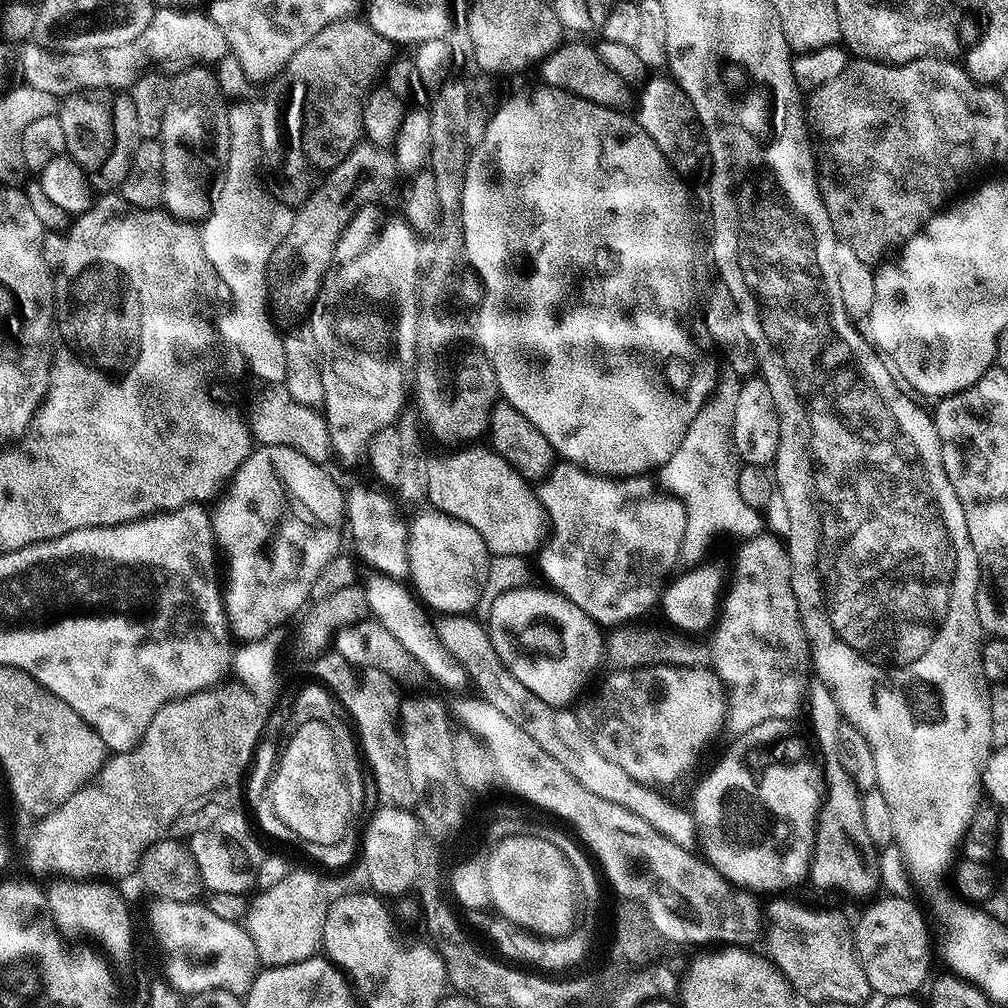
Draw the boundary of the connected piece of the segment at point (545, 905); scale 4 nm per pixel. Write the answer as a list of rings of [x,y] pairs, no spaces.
[[[507,837],[505,840],[497,840],[491,845],[493,852],[486,857],[485,876],[489,887],[491,907],[497,908],[499,915],[516,928],[527,933],[533,933],[538,937],[561,937],[572,931],[577,923],[576,902],[578,893],[576,875],[567,864],[566,858],[560,852],[552,848],[548,840],[539,838],[515,838]]]

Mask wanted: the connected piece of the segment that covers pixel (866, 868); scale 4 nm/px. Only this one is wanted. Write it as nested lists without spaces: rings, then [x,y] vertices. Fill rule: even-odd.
[[[818,678],[813,679],[808,686],[807,716],[808,724],[812,727],[812,736],[825,760],[825,764],[822,764],[824,800],[820,803],[820,813],[816,818],[812,865],[808,867],[810,884],[824,892],[841,892],[844,896],[867,901],[877,895],[876,887],[880,884],[880,864],[876,861],[878,852],[866,835],[860,801],[862,793],[854,786],[850,774],[846,774],[846,770],[842,770],[838,763],[838,726],[842,723],[838,704],[834,702],[830,690]]]

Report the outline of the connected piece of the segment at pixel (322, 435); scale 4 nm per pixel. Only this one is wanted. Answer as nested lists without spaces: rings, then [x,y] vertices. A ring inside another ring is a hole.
[[[268,386],[263,390],[265,392],[257,398],[256,405],[252,408],[252,416],[250,415],[250,427],[255,443],[293,448],[298,450],[298,454],[313,460],[315,464],[327,465],[333,450],[323,415],[317,409],[298,402],[287,390],[281,390],[276,386]]]

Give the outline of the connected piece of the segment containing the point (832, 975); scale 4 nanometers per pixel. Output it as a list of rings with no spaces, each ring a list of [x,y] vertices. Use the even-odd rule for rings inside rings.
[[[772,898],[769,904],[766,904],[766,907],[763,909],[762,916],[766,921],[766,931],[762,936],[762,944],[765,944],[768,949],[766,949],[766,955],[769,960],[772,961],[777,973],[779,975],[785,976],[788,979],[788,985],[792,988],[793,993],[801,1001],[809,1000],[810,1003],[816,1004],[816,1006],[823,1006],[826,1002],[836,1002],[842,1003],[845,1006],[851,1006],[851,1004],[864,1004],[868,999],[873,999],[874,993],[870,982],[866,979],[866,970],[862,970],[860,965],[860,960],[856,957],[856,942],[854,939],[854,928],[848,920],[840,912],[831,912],[828,908],[807,908],[804,904],[795,904],[792,900],[784,900],[788,898]]]

